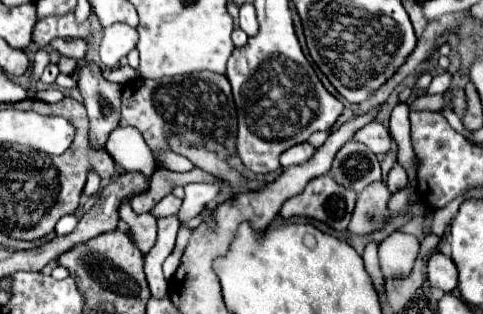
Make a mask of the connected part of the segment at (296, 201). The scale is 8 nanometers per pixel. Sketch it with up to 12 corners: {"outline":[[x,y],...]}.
{"outline":[[330,173],[284,201],[284,219],[304,215],[344,231],[356,191]]}

